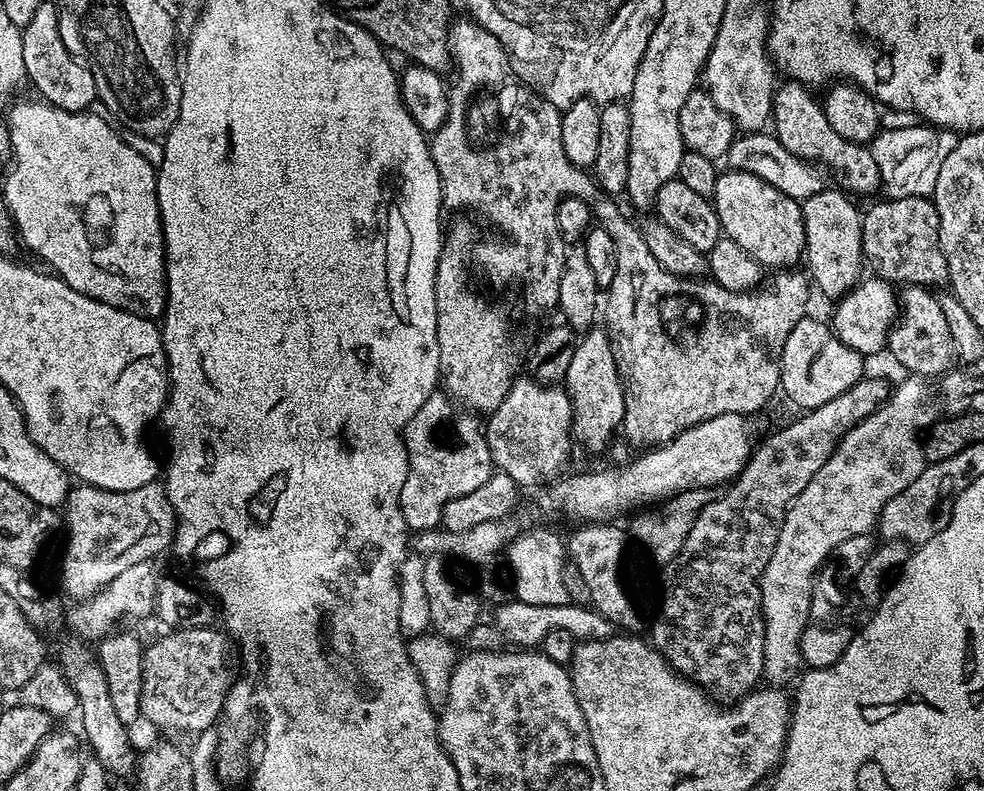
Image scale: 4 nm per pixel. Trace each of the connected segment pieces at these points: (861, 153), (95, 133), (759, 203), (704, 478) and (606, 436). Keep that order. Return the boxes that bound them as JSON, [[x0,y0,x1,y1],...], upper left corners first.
[[771,82,882,196],[2,98,168,318],[710,170,806,270],[539,412,754,525],[562,326,624,448]]

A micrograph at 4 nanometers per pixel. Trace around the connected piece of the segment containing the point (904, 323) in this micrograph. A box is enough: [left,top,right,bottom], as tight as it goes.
[886,286,957,380]

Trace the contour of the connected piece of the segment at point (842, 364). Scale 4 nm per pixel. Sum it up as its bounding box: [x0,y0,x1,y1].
[780,318,866,410]

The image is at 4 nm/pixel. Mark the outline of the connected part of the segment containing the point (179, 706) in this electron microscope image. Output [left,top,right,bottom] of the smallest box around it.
[140,629,234,732]

